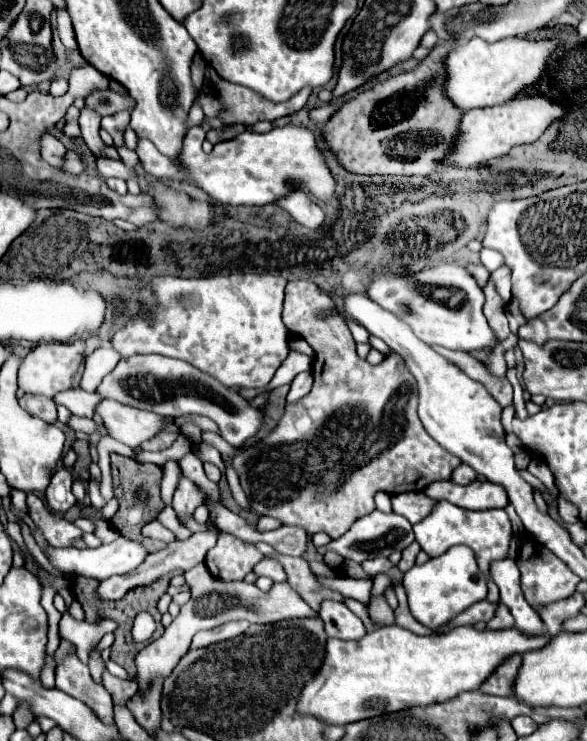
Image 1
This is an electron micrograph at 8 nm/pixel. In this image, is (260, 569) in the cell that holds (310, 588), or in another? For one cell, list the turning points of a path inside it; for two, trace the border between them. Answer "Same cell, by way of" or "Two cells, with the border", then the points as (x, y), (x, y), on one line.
Two cells, with the border (271, 558), (275, 559), (278, 563), (281, 563), (284, 566), (285, 572), (287, 573), (287, 582)

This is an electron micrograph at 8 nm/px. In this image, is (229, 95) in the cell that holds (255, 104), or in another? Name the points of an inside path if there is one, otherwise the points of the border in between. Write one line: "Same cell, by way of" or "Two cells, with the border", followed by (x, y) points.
Same cell, by way of (242, 105)

